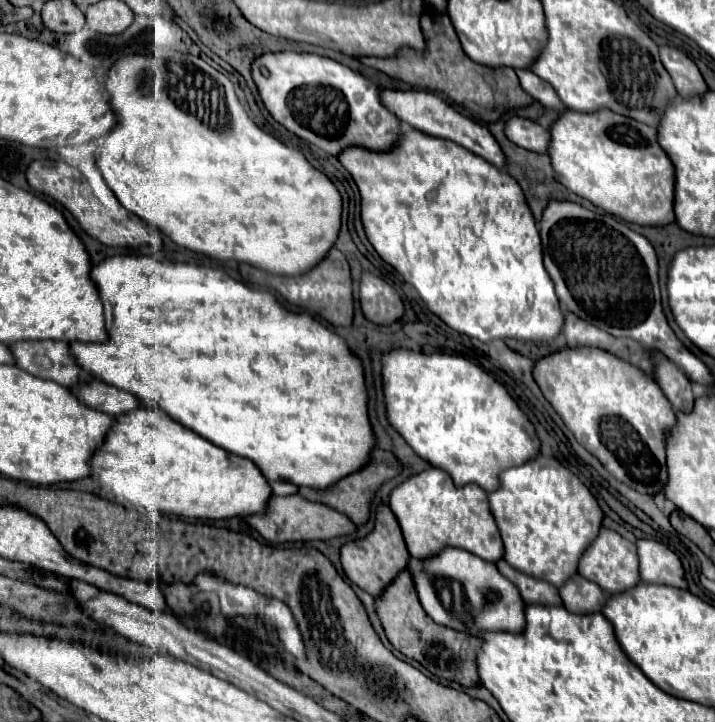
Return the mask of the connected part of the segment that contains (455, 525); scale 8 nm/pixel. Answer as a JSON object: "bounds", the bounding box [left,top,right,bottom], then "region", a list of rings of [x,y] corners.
{"bounds":[390,468,504,562],"region":[[[428,468],[408,478],[394,488],[390,508],[400,522],[408,552],[414,558],[432,558],[448,546],[464,548],[488,562],[498,562],[504,556],[504,544],[496,520],[492,518],[486,490],[474,484],[458,488],[444,470]]]}

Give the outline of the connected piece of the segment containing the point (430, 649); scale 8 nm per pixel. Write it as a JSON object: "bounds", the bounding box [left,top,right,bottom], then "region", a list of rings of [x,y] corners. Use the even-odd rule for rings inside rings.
{"bounds":[376,570,482,688],"region":[[[408,570],[400,572],[400,576],[392,582],[392,586],[386,588],[386,592],[376,600],[376,608],[384,624],[386,636],[396,650],[400,650],[408,658],[418,660],[424,668],[428,668],[438,678],[454,680],[464,688],[480,686],[476,656],[480,652],[482,640],[436,624],[420,606],[420,600],[416,598],[416,588],[412,586],[412,576],[408,574]]]}

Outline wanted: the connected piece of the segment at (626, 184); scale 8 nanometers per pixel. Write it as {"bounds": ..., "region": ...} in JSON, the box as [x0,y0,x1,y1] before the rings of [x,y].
{"bounds":[550,108,674,226],"region":[[[608,108],[594,114],[564,112],[550,128],[550,158],[554,176],[574,194],[602,210],[642,226],[674,222],[674,164],[658,144],[658,130],[620,116]]]}

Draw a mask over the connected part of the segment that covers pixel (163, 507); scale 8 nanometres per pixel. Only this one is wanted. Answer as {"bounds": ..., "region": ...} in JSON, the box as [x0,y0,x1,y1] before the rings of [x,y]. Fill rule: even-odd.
{"bounds":[92,408,272,520],"region":[[[138,408],[130,414],[118,416],[116,426],[112,428],[112,432],[108,432],[100,450],[92,458],[92,472],[102,488],[120,502],[128,502],[150,512],[166,512],[200,520],[226,520],[234,516],[260,514],[260,510],[268,506],[268,498],[272,496],[268,480],[252,460],[230,454],[224,448],[204,440],[190,428],[172,420],[160,408]]]}

